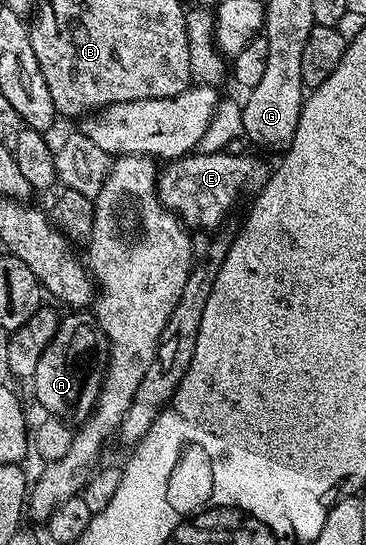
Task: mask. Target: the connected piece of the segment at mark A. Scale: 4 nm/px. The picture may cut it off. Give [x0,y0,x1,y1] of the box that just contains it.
[30,310,108,426]

